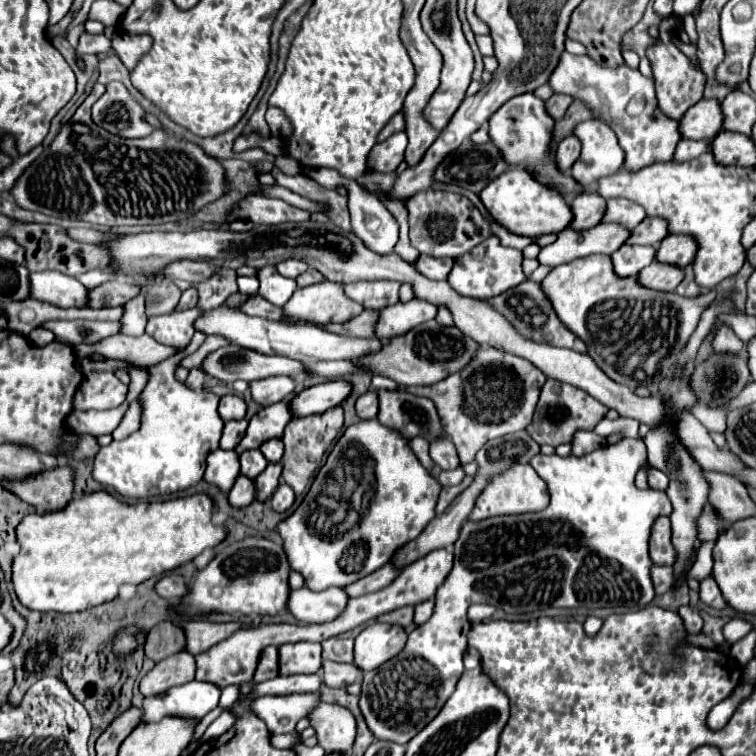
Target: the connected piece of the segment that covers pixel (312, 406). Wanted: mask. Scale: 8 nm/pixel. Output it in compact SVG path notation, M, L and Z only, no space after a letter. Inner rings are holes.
M344 380L316 384L312 388L302 390L300 394L296 394L296 398L290 402L292 412L296 412L296 416L322 414L322 412L342 404L350 396L350 390L352 390L352 384L344 382Z

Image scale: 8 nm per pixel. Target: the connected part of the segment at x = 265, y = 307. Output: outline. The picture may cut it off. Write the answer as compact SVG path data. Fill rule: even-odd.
M252 294L248 296L248 300L244 304L240 304L240 310L244 314L250 314L250 316L262 316L262 318L268 318L268 320L282 320L280 318L280 308L266 302L264 298L260 298L258 294Z

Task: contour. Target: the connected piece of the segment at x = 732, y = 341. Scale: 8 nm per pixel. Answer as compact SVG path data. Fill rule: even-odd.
M720 326L712 338L712 346L714 346L714 352L740 352L744 348L744 342L732 332L732 328L728 326Z

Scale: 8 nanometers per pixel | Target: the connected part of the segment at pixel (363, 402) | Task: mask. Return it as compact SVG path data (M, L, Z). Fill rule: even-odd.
M366 392L356 400L356 416L360 420L376 418L376 392Z

